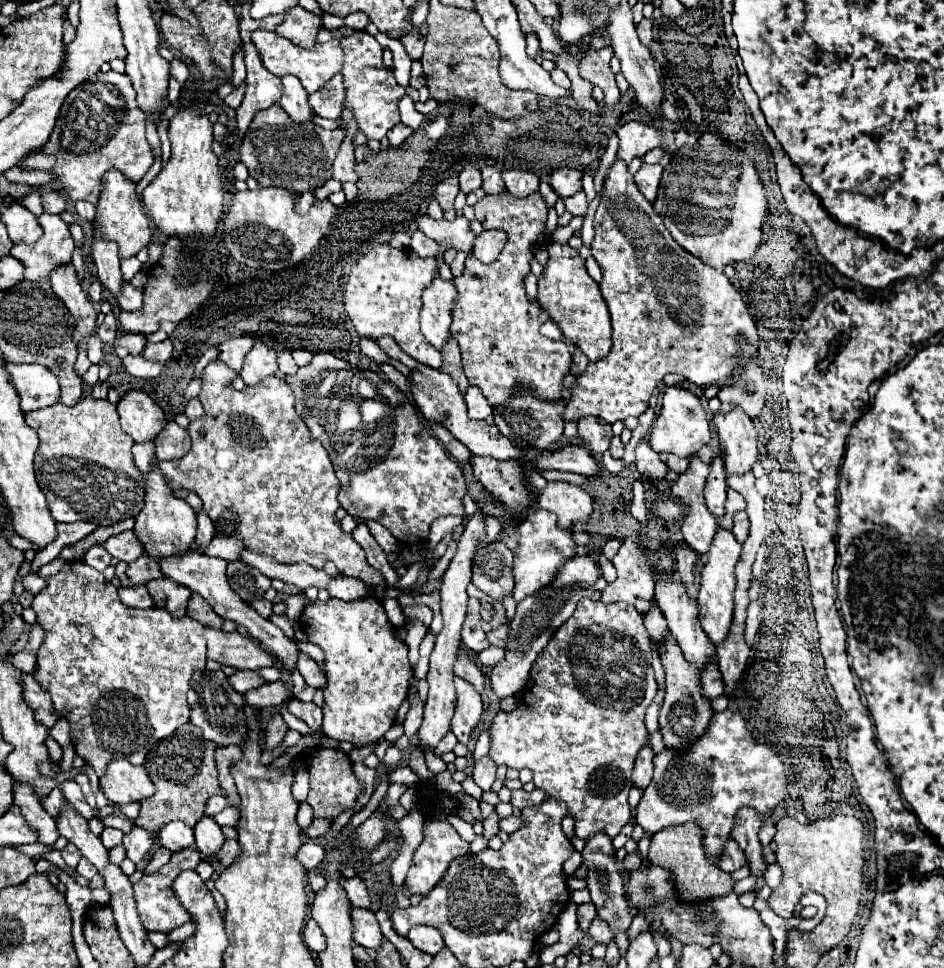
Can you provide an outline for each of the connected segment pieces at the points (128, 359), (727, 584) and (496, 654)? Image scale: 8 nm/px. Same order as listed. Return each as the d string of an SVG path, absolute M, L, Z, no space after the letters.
M143 354L125 356L123 366L135 378L157 378L161 374L161 370L163 370L163 364L153 362L153 360L147 360Z
M719 530L711 542L709 548L709 560L703 566L701 572L701 588L699 588L699 622L703 628L707 628L707 636L713 644L719 644L721 640L725 640L725 636L729 634L729 626L733 620L733 592L735 592L735 564L739 560L741 554L741 544L737 544L733 532L727 530Z
M487 648L478 653L478 659L482 665L492 668L500 662L505 655L505 650L501 648Z

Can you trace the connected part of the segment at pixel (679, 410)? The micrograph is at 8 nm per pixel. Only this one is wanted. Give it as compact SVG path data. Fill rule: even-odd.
M669 386L663 394L663 404L657 420L653 422L651 434L649 434L649 446L653 446L657 452L669 452L681 458L689 458L697 454L701 446L705 446L711 440L711 426L707 420L707 414L701 406L701 400L691 394L689 390Z

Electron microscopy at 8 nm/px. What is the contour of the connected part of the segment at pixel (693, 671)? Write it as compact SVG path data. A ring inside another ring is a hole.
M667 632L667 636L659 644L659 654L661 654L663 668L665 668L665 688L667 688L665 702L663 702L661 714L659 714L659 726L663 732L665 746L681 748L681 746L689 744L689 740L697 740L697 736L701 736L701 732L705 732L705 728L709 726L709 720L713 716L713 708L701 690L701 670L697 668L697 664L691 664L685 660L685 656L683 656L681 648L677 648L677 642L671 636L671 632Z

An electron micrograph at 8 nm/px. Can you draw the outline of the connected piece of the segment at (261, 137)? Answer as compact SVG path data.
M275 104L253 116L253 122L239 144L239 154L249 174L261 186L281 186L295 194L303 194L309 192L311 186L331 178L333 160L343 138L345 132L341 132L341 128L325 130L315 122L297 124L285 116L279 104Z

